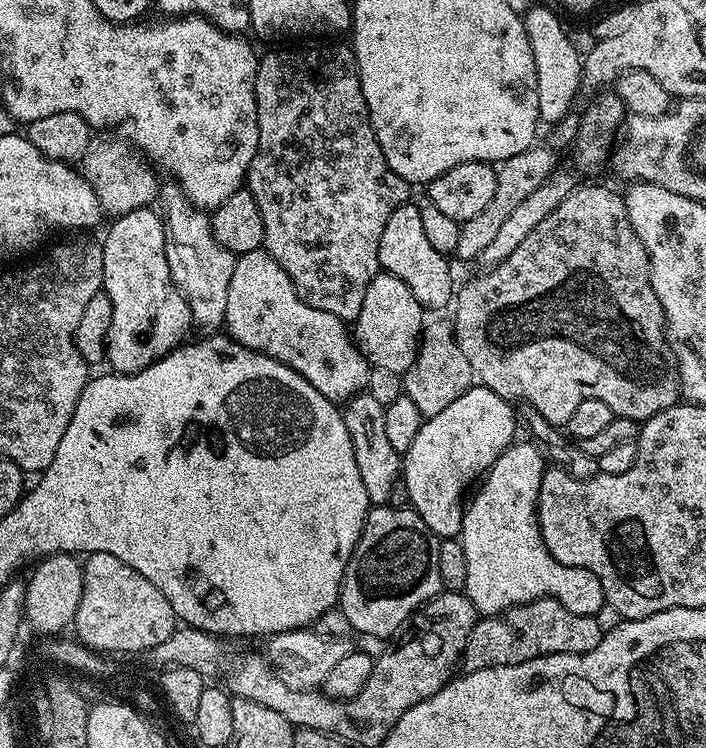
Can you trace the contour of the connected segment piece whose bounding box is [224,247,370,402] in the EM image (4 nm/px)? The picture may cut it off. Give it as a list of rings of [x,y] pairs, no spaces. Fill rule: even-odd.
[[[263,247],[236,258],[224,328],[242,346],[290,366],[327,400],[347,402],[367,389],[370,365],[356,347],[349,325],[334,314],[326,314],[326,310],[314,310],[302,302],[286,270]]]

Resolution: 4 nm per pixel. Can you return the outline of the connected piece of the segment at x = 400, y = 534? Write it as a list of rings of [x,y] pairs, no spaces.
[[[392,502],[369,507],[364,529],[354,546],[354,554],[348,560],[344,581],[340,583],[338,606],[342,614],[346,614],[346,622],[350,622],[352,632],[356,634],[361,632],[364,636],[395,637],[414,612],[442,591],[442,574],[438,574],[438,546],[441,538],[431,532],[411,506],[396,507],[400,506]]]

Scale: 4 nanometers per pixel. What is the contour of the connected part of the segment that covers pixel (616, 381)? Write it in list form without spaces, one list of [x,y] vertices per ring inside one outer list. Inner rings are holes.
[[[573,187],[568,196],[552,214],[546,214],[514,254],[502,262],[491,265],[481,276],[459,285],[454,296],[454,327],[456,341],[466,354],[466,362],[470,362],[473,377],[483,387],[494,390],[502,399],[509,402],[521,400],[531,411],[542,414],[546,422],[557,426],[567,425],[574,409],[586,402],[586,398],[598,398],[610,406],[613,416],[625,416],[637,422],[649,420],[654,414],[674,406],[680,399],[680,371],[676,368],[676,359],[668,345],[668,335],[664,333],[664,311],[662,302],[658,302],[658,294],[654,294],[654,286],[650,286],[650,262],[646,254],[646,246],[634,234],[634,226],[630,226],[630,218],[626,214],[624,197],[619,191],[611,192],[608,188]]]

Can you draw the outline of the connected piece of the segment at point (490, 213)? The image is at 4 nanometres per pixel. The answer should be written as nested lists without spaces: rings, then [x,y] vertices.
[[[533,146],[522,150],[522,154],[514,154],[514,158],[503,161],[496,168],[494,198],[490,198],[490,206],[486,206],[486,210],[482,210],[482,214],[474,214],[474,218],[461,223],[458,244],[454,253],[455,259],[473,260],[473,262],[479,259],[482,250],[486,250],[486,246],[490,246],[490,242],[494,242],[499,228],[505,224],[510,213],[526,197],[534,194],[534,190],[538,190],[538,186],[542,186],[542,182],[546,182],[546,178],[550,178],[552,173],[557,171],[556,156],[557,153],[547,146]]]

